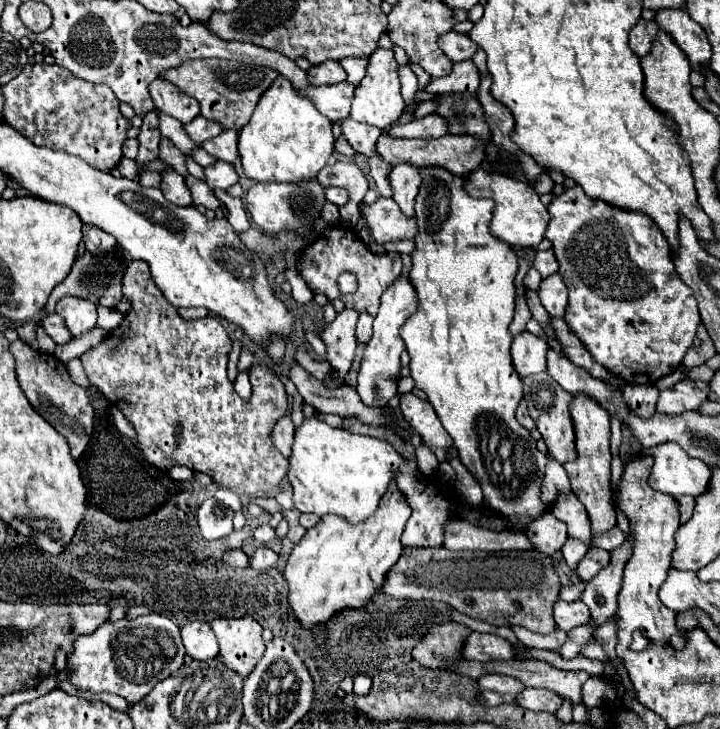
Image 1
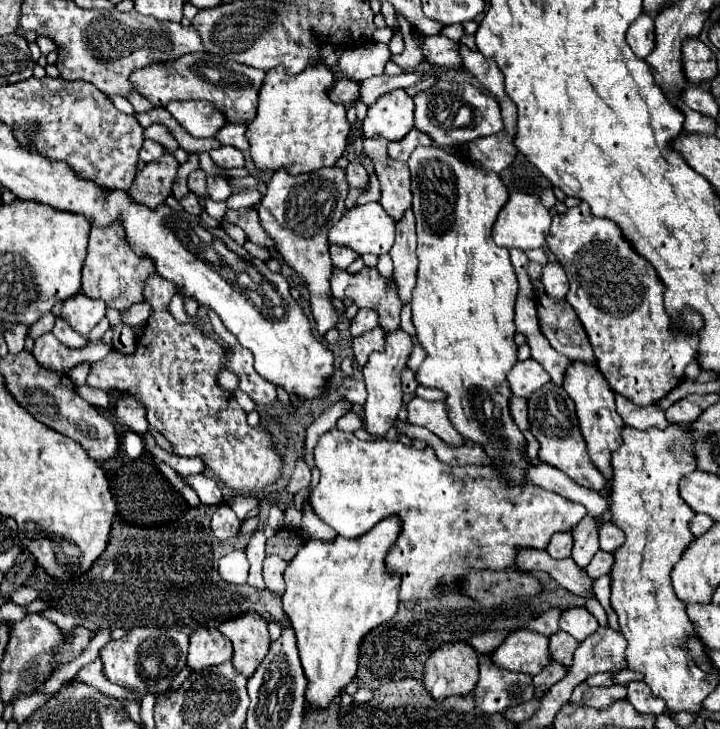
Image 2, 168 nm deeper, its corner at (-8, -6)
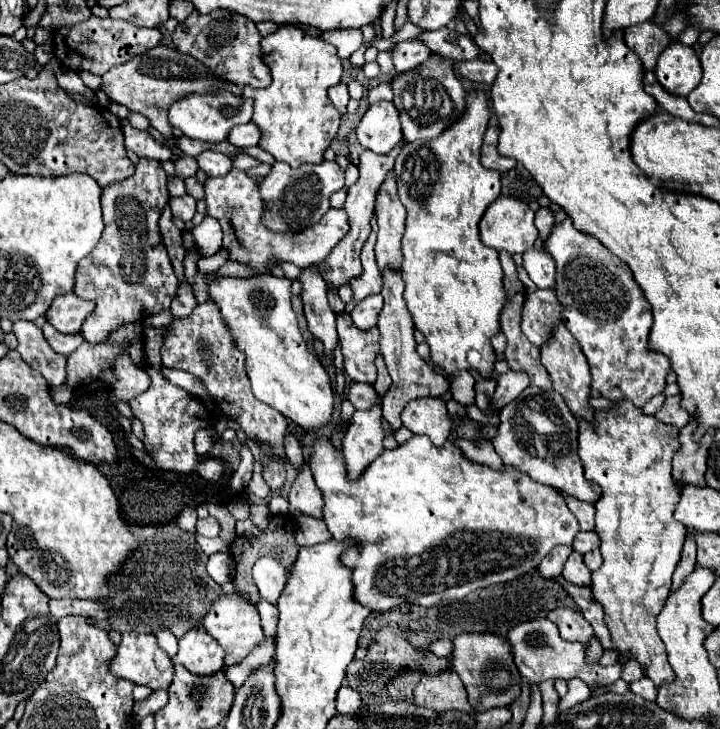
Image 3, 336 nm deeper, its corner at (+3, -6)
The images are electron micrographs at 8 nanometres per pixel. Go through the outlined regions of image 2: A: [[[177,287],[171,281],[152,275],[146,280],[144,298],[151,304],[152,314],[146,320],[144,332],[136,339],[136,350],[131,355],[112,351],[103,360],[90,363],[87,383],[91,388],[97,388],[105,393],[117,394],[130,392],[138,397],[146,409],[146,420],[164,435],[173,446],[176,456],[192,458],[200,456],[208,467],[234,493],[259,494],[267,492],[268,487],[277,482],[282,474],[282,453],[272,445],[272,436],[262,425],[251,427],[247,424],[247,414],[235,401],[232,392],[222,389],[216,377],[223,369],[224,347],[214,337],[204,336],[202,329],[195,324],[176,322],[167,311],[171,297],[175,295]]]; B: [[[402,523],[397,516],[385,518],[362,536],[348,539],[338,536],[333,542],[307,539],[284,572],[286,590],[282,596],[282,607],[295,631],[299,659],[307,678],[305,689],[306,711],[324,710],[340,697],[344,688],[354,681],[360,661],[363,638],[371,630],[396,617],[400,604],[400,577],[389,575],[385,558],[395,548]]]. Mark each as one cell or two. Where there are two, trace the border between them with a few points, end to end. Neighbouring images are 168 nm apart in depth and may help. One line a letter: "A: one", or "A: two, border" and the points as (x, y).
A: one
B: one

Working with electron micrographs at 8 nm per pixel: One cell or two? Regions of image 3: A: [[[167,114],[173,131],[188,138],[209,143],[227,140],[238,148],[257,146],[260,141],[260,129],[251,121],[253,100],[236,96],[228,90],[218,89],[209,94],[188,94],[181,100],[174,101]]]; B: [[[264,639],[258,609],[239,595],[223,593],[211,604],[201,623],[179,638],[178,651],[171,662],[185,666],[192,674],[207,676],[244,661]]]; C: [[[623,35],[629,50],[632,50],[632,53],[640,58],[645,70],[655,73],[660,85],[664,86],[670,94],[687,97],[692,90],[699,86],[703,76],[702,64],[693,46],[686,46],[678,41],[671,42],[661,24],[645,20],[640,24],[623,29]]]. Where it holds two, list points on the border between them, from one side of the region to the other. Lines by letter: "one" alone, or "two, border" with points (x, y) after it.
A: two, border (250, 121), (234, 125), (228, 131), (227, 139)
B: two, border (198, 625), (223, 649), (223, 664), (225, 666)
C: two, border (671, 43), (657, 56), (653, 71)

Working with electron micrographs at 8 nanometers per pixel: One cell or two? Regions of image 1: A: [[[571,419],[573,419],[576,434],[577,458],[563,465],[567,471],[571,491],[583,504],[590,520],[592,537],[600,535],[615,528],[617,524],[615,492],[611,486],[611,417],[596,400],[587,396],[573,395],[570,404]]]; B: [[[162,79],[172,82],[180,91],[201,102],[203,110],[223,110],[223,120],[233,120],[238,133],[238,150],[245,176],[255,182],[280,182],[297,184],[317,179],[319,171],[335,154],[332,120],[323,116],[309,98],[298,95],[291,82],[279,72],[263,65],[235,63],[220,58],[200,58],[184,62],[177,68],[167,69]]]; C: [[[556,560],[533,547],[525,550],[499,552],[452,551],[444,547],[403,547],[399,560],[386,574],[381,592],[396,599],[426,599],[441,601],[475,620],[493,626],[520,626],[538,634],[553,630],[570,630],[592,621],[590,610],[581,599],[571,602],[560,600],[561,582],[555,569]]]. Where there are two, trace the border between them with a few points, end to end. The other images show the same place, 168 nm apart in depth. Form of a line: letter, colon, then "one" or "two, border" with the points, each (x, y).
A: one
B: two, border (280, 75), (260, 96), (250, 118), (237, 132)
C: two, border (559, 599), (553, 605), (556, 628)

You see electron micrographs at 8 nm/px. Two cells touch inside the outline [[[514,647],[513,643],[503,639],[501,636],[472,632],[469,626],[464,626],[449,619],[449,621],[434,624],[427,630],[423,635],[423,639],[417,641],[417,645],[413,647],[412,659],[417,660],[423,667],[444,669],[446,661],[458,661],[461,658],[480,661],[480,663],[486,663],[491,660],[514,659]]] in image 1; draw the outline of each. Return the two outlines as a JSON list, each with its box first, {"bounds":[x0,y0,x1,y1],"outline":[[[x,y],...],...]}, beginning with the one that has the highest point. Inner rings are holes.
[{"bounds":[412,619,471,669],"outline":[[[452,619],[434,624],[413,647],[412,659],[423,667],[444,669],[446,661],[458,661],[462,658],[460,648],[471,632],[469,626]]]},{"bounds":[460,632,514,663],"outline":[[[471,632],[463,641],[460,655],[466,660],[486,663],[491,660],[514,659],[514,644],[496,634]]]}]

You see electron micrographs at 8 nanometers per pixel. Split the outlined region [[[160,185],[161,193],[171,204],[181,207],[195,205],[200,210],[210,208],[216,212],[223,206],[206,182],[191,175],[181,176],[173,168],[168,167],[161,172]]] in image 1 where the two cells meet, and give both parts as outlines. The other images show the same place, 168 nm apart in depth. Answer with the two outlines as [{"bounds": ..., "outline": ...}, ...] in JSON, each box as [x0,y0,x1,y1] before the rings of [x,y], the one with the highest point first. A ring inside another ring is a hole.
[{"bounds":[161,167,192,207],"outline":[[[168,167],[167,170],[161,172],[161,193],[166,197],[167,201],[181,207],[192,205],[192,197],[185,182],[185,177],[175,172],[173,168]]]},{"bounds":[185,175,222,212],"outline":[[[191,175],[185,177],[185,182],[191,193],[192,205],[200,210],[208,208],[216,212],[221,210],[222,202],[215,197],[214,191],[207,186],[206,182],[202,182],[202,180]]]}]

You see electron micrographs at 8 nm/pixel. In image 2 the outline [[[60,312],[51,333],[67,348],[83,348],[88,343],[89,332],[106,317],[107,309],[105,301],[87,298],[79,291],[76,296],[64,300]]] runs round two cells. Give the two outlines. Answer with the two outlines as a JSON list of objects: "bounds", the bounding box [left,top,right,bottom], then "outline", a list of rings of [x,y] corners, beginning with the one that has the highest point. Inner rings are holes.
[{"bounds":[60,291,107,337],"outline":[[[79,291],[76,296],[64,300],[60,312],[60,318],[68,322],[72,330],[87,337],[92,328],[106,317],[107,309],[105,301],[87,298]]]},{"bounds":[51,318,87,348],"outline":[[[56,318],[54,326],[51,329],[51,333],[55,335],[55,338],[67,346],[67,348],[83,348],[87,345],[87,337],[78,334],[75,330],[72,330],[68,322],[64,322],[63,318]]]}]

